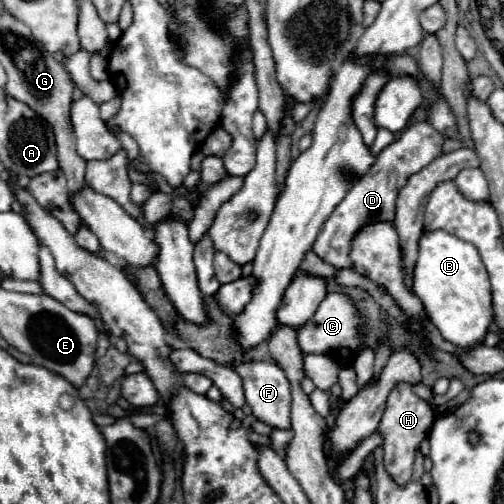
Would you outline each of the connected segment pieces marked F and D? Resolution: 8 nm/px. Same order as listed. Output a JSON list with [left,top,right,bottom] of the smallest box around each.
[[235,362,291,430],[313,122,443,268]]

